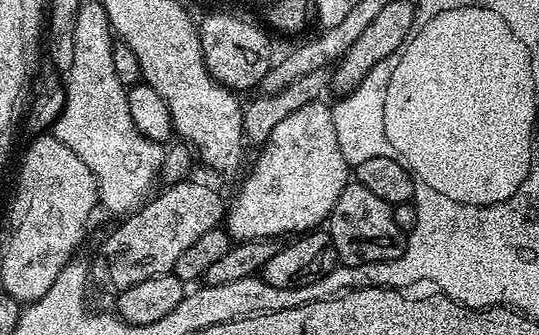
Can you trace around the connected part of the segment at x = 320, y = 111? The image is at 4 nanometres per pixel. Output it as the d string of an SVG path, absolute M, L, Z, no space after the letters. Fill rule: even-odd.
M323 102L301 106L301 110L289 114L285 122L273 126L273 134L269 134L260 152L263 153L256 158L251 173L243 180L243 189L232 204L230 201L225 212L225 227L232 241L291 238L318 229L330 217L333 206L337 206L337 198L341 198L341 190L345 190L349 182L349 165L338 146L332 109Z

